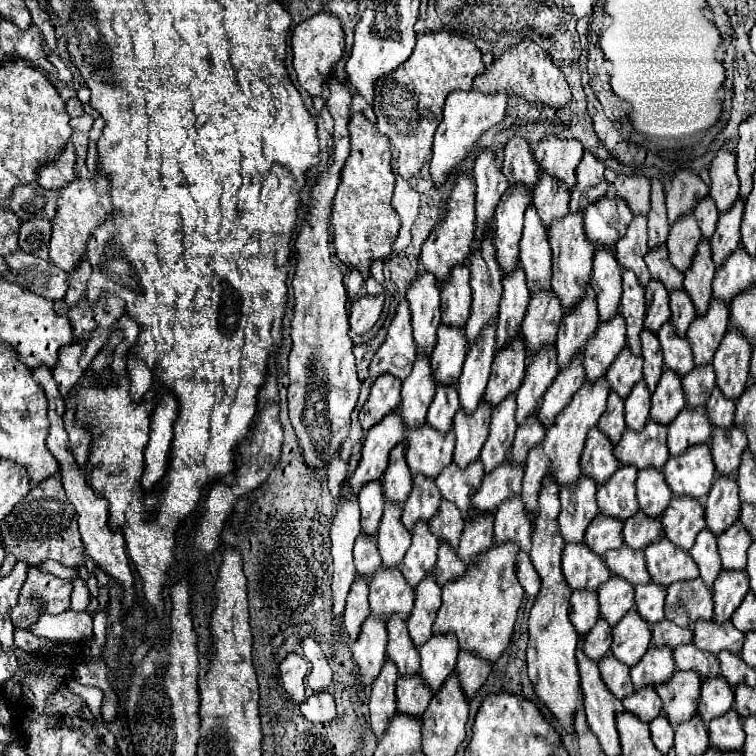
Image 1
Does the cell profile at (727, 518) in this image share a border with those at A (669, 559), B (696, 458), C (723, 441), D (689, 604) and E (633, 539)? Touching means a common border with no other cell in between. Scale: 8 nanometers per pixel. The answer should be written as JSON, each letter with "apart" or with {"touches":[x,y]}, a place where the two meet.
{"A":"apart","B":{"touches":[709,489]},"C":{"touches":[725,474]},"D":"apart","E":"apart"}

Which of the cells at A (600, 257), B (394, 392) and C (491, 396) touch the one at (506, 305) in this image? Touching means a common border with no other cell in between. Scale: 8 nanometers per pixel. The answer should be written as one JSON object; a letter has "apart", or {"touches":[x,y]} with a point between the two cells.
{"A":"apart","B":"apart","C":{"touches":[507,342]}}

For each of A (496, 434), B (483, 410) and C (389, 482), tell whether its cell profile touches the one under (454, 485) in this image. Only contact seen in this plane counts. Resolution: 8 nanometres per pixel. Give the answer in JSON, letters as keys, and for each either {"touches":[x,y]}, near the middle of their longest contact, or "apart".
{"A":{"touches":[483,465]},"B":{"touches":[466,465]},"C":"apart"}

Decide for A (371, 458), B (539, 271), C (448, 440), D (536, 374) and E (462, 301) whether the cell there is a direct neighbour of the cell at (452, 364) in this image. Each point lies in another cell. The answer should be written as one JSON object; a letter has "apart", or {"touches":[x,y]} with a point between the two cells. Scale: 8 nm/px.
{"A":"apart","B":"apart","C":"apart","D":"apart","E":{"touches":[451,325]}}

